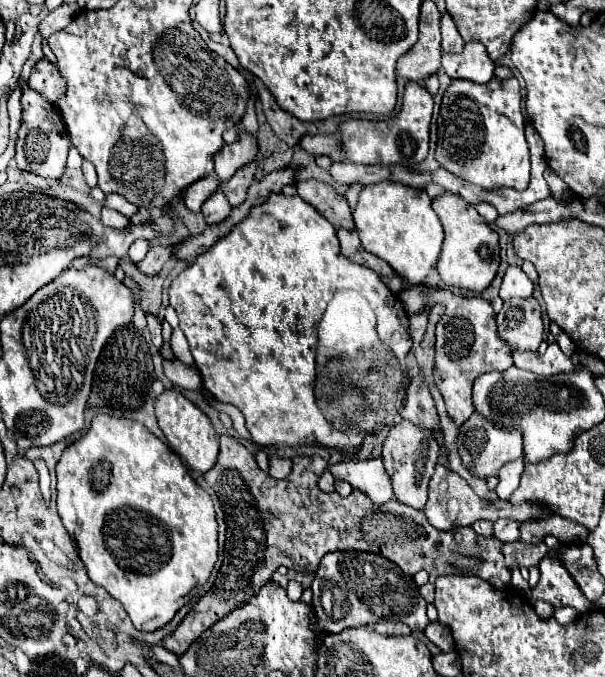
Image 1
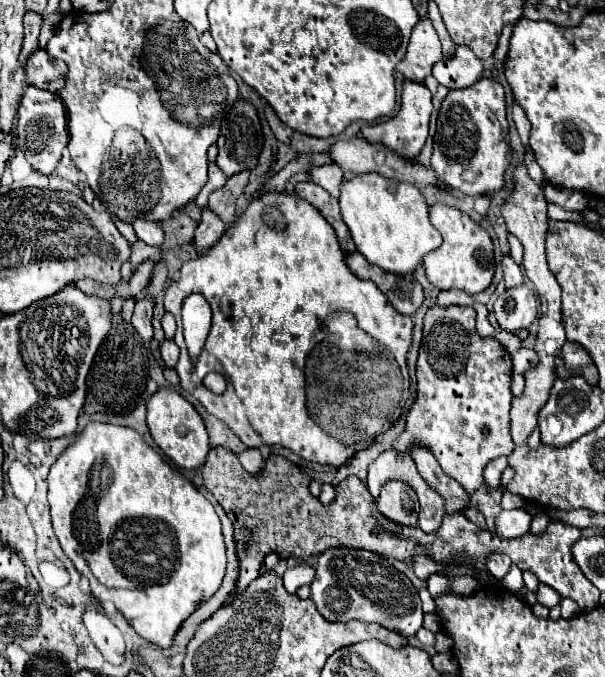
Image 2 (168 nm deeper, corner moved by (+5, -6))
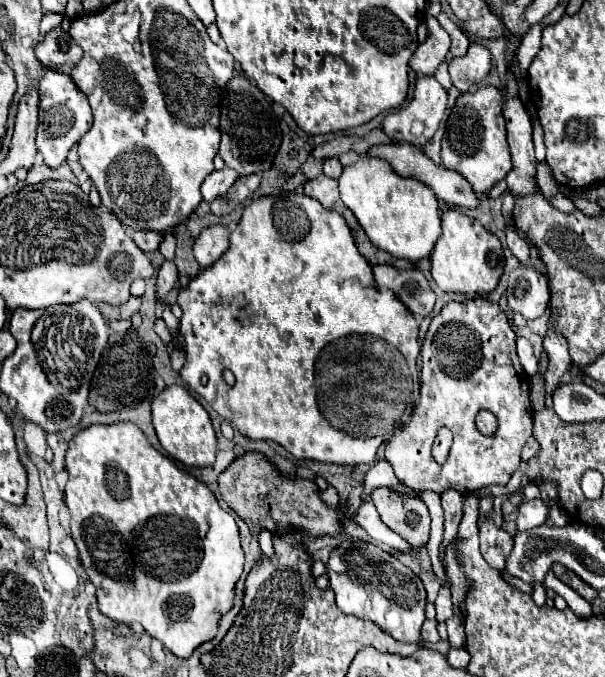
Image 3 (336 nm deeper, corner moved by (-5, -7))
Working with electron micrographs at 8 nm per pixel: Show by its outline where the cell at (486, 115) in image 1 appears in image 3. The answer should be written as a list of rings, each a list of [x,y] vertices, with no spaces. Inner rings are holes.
[[[486,86],[468,94],[460,94],[448,120],[442,138],[442,164],[462,174],[476,194],[486,194],[490,188],[506,178],[512,170],[512,160],[506,142],[506,128],[502,116],[504,94],[498,88]]]

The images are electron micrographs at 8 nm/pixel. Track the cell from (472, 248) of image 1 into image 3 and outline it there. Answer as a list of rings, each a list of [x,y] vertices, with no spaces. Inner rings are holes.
[[[446,210],[442,214],[442,234],[432,250],[432,278],[436,286],[444,292],[490,294],[498,286],[502,270],[504,252],[500,240],[478,220],[458,210]]]

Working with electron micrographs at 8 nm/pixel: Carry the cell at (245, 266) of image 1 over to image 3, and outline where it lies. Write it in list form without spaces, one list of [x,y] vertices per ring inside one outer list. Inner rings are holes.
[[[282,192],[282,194],[270,194],[262,196],[258,200],[252,200],[236,226],[236,230],[230,234],[230,248],[224,252],[224,256],[212,264],[210,268],[200,270],[196,278],[178,294],[178,304],[184,310],[184,316],[180,320],[180,332],[186,340],[186,364],[180,372],[180,376],[232,426],[236,426],[246,438],[252,440],[274,440],[280,446],[284,446],[290,454],[296,458],[310,458],[320,462],[334,462],[334,464],[374,464],[374,456],[378,446],[388,440],[388,436],[400,426],[402,416],[406,414],[414,392],[418,390],[418,370],[416,370],[416,358],[420,354],[418,344],[418,324],[412,316],[412,312],[394,296],[394,292],[378,292],[372,266],[368,260],[358,252],[352,232],[346,224],[346,220],[326,210],[318,200],[302,194],[302,192]],[[312,260],[312,262],[310,262]],[[242,284],[242,286],[240,286]],[[358,334],[358,338],[368,338],[360,342],[334,342],[346,336]],[[372,340],[372,342],[370,342]],[[330,344],[336,344],[330,348]],[[342,344],[342,346],[338,346]],[[332,350],[332,354],[328,352]],[[224,370],[232,370],[236,376],[236,386],[228,386],[222,378]],[[206,376],[208,384],[202,386],[200,378]]]

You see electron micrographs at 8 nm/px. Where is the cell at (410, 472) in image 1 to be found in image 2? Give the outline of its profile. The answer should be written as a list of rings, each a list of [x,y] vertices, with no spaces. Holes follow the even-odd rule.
[[[390,481],[380,489],[378,511],[386,515],[390,521],[414,527],[418,523],[418,495],[414,495],[412,487],[406,487],[402,481]]]

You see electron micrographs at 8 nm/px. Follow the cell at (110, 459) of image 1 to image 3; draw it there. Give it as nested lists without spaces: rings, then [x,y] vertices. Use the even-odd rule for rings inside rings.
[[[118,422],[118,424],[108,424],[108,426],[96,424],[96,426],[88,426],[88,428],[80,430],[78,434],[74,434],[70,440],[70,448],[66,452],[66,470],[68,470],[68,482],[66,482],[64,494],[66,494],[66,504],[70,508],[70,532],[80,550],[80,562],[88,574],[88,580],[96,588],[100,612],[118,624],[140,622],[142,628],[152,638],[160,640],[164,644],[164,648],[170,650],[178,658],[188,658],[200,644],[214,640],[218,626],[220,626],[220,618],[234,604],[236,582],[240,580],[242,568],[244,568],[244,552],[240,548],[238,524],[228,512],[224,512],[220,508],[214,492],[200,480],[190,476],[186,470],[180,470],[168,456],[160,454],[146,440],[146,436],[140,432],[140,428],[136,428],[132,422]]]

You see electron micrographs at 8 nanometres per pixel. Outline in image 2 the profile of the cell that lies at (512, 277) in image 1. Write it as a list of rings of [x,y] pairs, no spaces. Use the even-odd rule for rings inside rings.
[[[504,257],[504,259],[502,259],[502,271],[504,271],[506,287],[518,287],[518,285],[524,283],[522,269],[512,261],[512,257]]]

